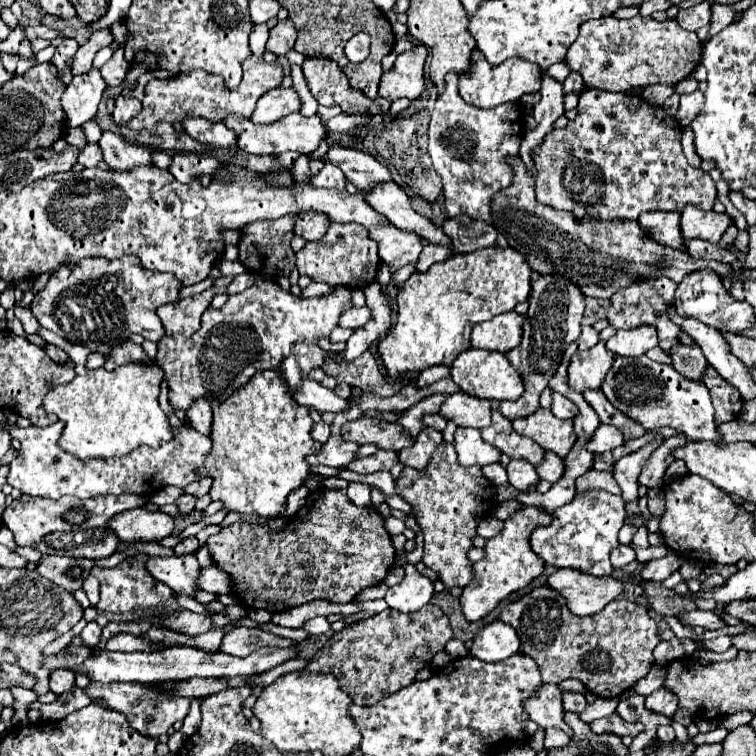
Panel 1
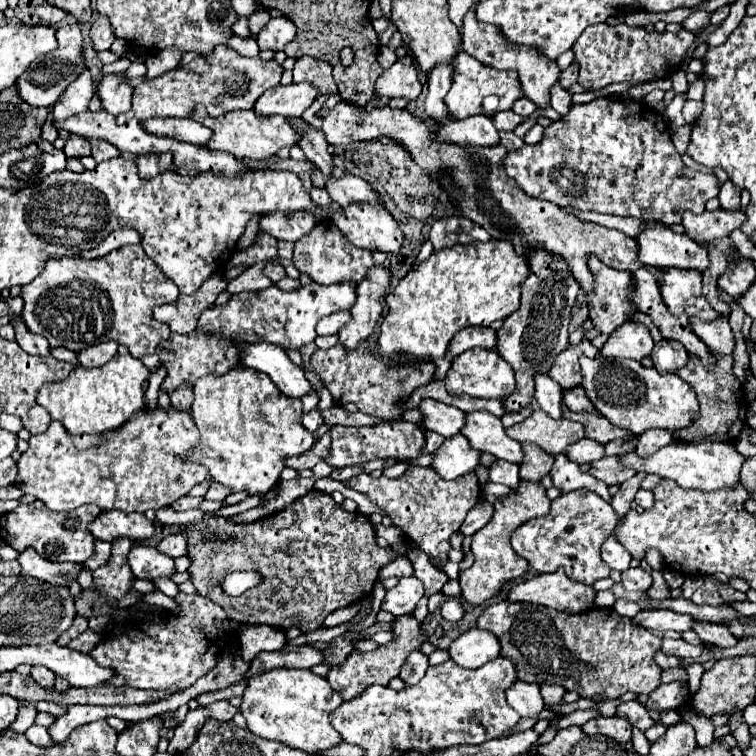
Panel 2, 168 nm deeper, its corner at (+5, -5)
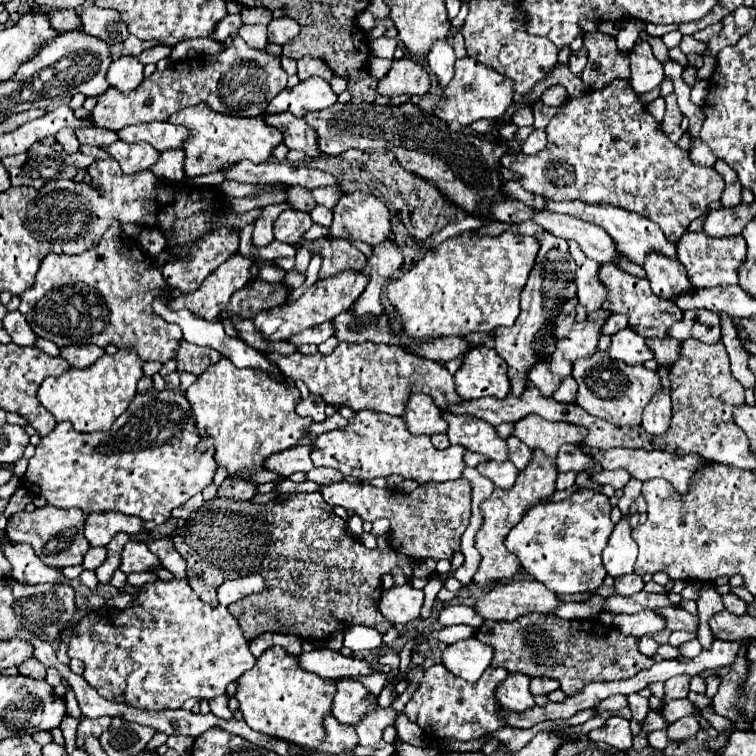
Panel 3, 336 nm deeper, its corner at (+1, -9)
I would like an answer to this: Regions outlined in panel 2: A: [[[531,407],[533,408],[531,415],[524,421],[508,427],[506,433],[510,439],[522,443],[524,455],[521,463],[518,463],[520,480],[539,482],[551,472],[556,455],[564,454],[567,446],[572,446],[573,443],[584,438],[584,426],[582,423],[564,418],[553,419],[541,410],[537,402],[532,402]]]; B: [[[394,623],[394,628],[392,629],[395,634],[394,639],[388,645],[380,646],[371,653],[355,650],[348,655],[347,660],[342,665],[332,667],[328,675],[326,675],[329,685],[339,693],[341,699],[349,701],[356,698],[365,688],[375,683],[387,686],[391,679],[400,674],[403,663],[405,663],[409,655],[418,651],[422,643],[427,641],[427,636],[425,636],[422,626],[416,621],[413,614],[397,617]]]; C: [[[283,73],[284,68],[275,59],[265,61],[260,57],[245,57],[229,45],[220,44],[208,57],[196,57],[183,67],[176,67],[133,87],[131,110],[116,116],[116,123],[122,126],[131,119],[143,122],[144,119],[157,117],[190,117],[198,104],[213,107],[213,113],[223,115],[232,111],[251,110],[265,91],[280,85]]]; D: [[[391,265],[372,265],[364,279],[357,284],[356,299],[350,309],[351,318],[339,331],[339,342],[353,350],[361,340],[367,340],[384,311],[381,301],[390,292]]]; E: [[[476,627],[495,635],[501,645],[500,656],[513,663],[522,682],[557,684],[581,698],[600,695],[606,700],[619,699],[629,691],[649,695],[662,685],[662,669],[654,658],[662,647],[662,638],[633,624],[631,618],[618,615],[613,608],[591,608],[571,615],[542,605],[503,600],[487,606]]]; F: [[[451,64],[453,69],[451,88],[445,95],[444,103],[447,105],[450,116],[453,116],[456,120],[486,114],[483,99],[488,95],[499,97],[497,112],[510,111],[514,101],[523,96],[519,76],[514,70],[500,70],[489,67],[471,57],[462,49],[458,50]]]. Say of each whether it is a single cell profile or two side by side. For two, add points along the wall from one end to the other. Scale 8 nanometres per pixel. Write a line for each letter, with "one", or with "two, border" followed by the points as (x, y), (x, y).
A: two, border (522, 444), (525, 441), (533, 442), (548, 452), (553, 458)
B: one
C: one
D: one
E: one
F: one

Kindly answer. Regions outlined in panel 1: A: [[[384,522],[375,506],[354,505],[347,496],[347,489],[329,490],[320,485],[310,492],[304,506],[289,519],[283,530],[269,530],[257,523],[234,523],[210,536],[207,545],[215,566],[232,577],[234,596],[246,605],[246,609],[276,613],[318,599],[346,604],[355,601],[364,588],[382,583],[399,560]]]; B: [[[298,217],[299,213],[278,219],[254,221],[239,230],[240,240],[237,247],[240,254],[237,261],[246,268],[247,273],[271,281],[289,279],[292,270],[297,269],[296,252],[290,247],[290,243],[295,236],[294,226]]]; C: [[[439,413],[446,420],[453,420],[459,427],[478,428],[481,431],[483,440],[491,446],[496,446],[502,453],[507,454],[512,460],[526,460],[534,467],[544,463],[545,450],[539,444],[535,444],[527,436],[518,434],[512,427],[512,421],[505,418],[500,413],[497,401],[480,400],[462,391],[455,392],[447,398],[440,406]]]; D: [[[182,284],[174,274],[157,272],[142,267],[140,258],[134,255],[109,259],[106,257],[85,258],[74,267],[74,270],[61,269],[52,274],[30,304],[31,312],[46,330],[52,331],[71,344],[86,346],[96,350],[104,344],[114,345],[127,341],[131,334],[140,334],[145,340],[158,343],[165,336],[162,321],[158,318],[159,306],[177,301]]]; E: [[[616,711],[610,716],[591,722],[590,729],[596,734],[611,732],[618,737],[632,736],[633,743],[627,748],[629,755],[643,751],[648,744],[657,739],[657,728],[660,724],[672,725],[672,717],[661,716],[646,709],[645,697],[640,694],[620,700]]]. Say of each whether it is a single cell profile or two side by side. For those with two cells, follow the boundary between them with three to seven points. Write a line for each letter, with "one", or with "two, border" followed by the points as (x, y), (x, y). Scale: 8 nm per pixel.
A: one
B: one
C: two, border (493, 401), (490, 423), (481, 431)
D: one
E: two, border (615, 713), (627, 721), (640, 722), (643, 725), (643, 729), (634, 737)

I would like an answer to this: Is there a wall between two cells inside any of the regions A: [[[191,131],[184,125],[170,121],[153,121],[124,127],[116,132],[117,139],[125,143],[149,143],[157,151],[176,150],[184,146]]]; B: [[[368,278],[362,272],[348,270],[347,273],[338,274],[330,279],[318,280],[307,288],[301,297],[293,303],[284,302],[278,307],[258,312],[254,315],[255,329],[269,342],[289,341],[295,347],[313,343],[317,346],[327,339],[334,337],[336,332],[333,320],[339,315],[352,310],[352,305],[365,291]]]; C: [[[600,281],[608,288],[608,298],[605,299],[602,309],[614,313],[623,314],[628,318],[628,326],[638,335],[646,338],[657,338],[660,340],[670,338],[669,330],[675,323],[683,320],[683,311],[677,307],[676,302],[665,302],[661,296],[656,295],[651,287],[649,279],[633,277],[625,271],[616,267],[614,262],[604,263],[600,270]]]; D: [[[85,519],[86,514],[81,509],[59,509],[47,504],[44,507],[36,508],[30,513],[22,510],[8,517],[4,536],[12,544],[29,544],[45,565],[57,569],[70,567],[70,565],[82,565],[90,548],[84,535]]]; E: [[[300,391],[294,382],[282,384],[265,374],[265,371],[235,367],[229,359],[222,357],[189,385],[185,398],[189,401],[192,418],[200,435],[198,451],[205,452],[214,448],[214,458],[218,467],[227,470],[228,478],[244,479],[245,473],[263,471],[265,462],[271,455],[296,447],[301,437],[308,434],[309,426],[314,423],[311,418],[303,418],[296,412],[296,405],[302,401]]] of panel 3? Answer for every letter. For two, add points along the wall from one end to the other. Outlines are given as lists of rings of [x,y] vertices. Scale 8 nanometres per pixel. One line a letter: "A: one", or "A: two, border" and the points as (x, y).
A: one
B: two, border (332, 320), (315, 324), (295, 334), (288, 340)
C: one
D: one
E: one

